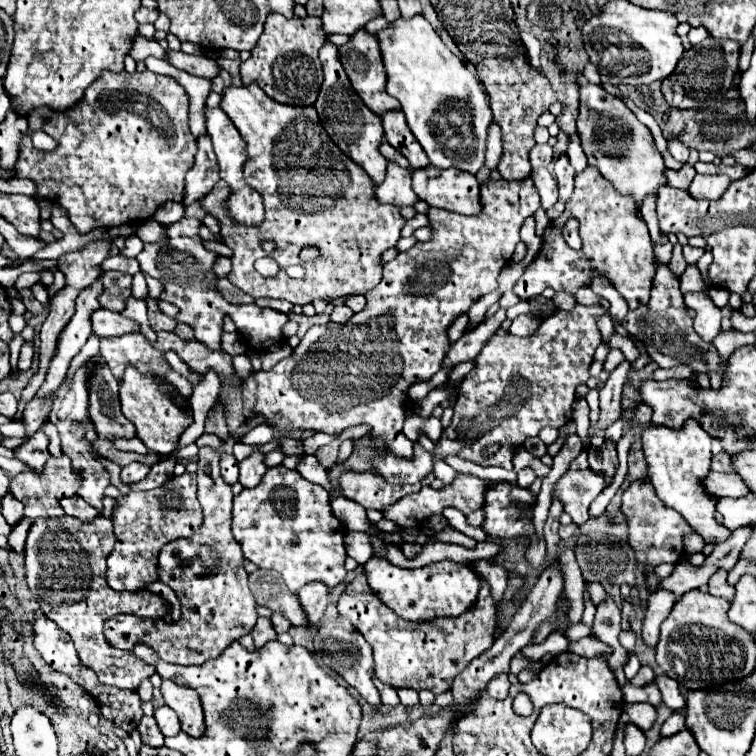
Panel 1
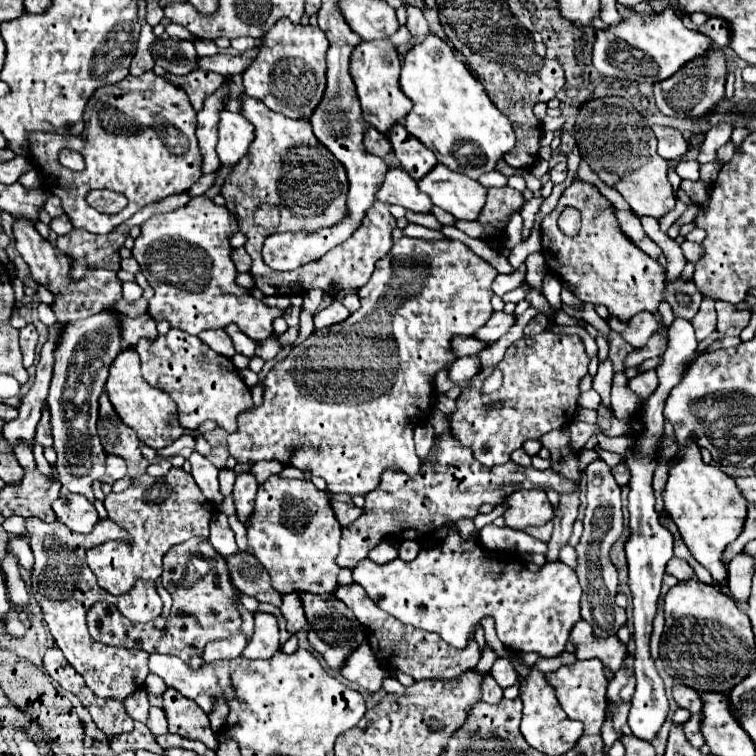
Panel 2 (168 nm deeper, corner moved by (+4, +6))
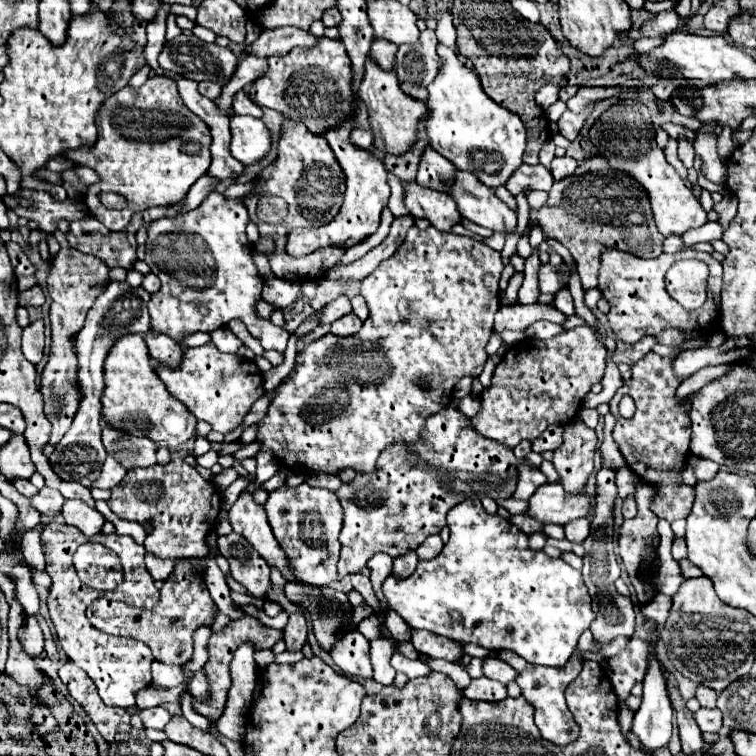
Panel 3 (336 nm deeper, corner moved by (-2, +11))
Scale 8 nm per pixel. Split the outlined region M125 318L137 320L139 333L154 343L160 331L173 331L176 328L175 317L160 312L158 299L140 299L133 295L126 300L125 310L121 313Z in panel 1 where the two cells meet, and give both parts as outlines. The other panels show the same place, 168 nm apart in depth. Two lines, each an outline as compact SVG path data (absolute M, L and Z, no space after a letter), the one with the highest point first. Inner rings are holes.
M131 295L127 298L125 310L123 310L121 314L123 314L125 318L137 320L139 324L139 333L146 336L150 343L154 343L157 332L154 332L152 327L150 327L148 311L147 299L140 299Z
M149 299L148 307L149 323L154 332L170 332L176 328L177 322L175 320L175 317L169 317L169 315L164 315L164 313L160 312L158 299Z

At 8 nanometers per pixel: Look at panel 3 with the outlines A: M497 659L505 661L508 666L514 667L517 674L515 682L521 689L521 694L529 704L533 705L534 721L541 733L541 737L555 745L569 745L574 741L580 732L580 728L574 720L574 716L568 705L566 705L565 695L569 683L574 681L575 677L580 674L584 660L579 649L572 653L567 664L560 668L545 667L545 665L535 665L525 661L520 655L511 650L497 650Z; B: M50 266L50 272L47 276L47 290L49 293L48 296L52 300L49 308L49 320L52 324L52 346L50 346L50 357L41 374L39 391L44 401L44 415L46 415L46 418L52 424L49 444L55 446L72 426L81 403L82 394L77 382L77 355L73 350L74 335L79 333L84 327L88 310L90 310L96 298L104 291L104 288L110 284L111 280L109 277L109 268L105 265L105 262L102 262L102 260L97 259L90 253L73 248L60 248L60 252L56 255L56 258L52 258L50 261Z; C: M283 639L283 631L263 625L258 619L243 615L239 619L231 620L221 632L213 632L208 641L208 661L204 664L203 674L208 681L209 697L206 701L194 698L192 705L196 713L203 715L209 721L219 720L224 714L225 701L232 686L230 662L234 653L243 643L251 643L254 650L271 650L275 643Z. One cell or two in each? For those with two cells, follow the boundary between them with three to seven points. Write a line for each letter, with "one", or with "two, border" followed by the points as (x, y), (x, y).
A: one
B: one
C: one

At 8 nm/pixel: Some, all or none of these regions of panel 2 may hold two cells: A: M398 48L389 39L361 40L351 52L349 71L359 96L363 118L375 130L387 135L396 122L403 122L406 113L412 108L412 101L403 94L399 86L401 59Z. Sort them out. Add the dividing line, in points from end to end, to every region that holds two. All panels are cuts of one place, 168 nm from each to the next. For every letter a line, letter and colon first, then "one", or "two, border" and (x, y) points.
A: one

